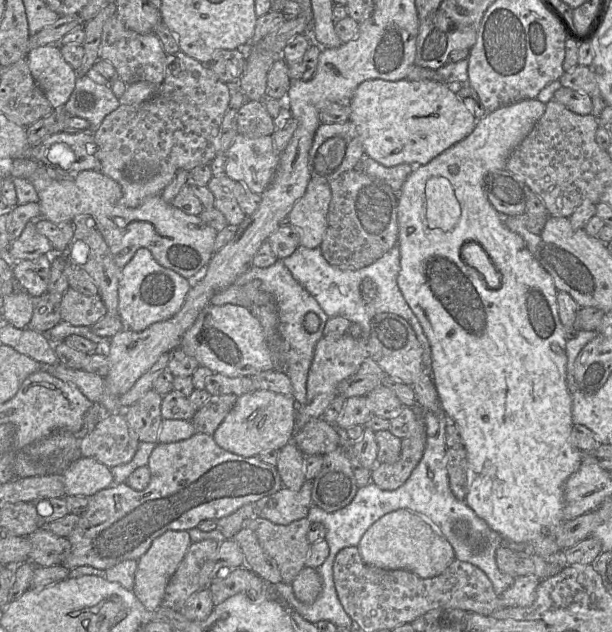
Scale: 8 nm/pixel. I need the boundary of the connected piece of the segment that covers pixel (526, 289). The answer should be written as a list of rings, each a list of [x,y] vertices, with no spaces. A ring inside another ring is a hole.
[[[536,98],[502,106],[489,112],[484,118],[478,119],[474,130],[465,139],[443,151],[427,164],[414,167],[398,192],[397,243],[400,252],[400,270],[397,284],[428,338],[432,356],[432,379],[439,396],[442,413],[449,422],[458,426],[462,446],[467,453],[470,483],[464,501],[480,519],[503,538],[510,542],[525,544],[525,548],[530,548],[535,555],[549,563],[557,564],[557,553],[564,551],[557,544],[558,531],[564,523],[564,485],[568,477],[582,464],[582,452],[575,448],[570,441],[573,423],[571,418],[572,400],[566,384],[567,335],[560,322],[556,298],[557,289],[552,277],[532,256],[522,237],[506,227],[503,217],[490,204],[483,190],[484,177],[489,172],[506,168],[508,157],[530,133],[544,114],[545,109],[546,104]],[[470,244],[479,245],[486,253],[494,268],[493,272],[490,272],[489,268],[479,262],[479,250]]]

